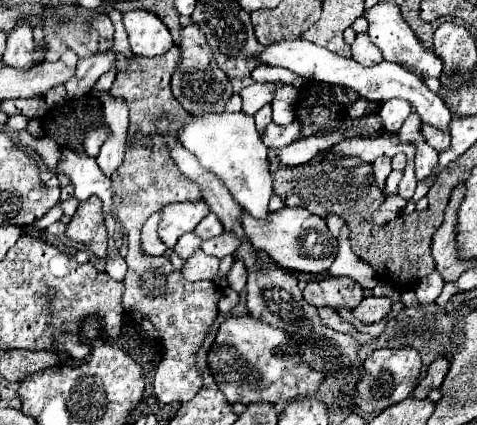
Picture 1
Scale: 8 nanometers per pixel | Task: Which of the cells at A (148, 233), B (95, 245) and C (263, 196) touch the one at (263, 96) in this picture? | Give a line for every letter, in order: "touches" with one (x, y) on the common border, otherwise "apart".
A: apart
B: apart
C: touches (247, 113)

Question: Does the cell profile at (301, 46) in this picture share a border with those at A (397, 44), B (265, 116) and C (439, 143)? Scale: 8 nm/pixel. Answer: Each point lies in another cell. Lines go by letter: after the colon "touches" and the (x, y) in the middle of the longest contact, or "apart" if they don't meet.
A: touches (405, 69)
B: apart
C: touches (435, 128)

